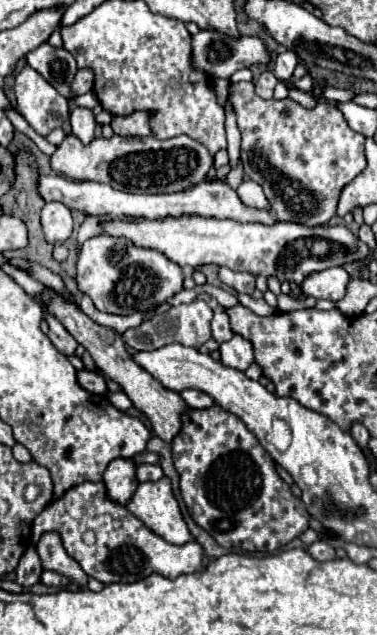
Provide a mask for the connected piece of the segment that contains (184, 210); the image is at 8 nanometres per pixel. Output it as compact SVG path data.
M40 176L38 190L46 202L62 202L70 210L78 210L84 214L110 214L110 216L136 216L136 218L164 218L164 216L182 216L182 214L198 214L198 216L212 216L212 218L232 218L238 222L274 222L272 214L266 210L246 210L242 200L228 184L218 180L204 180L186 192L176 194L130 194L114 190L108 184L100 182L72 182L62 176Z

